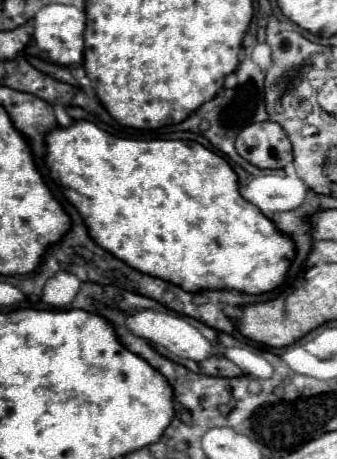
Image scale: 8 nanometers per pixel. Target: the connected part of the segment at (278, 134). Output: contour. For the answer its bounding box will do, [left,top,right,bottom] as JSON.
[237,122,293,168]

